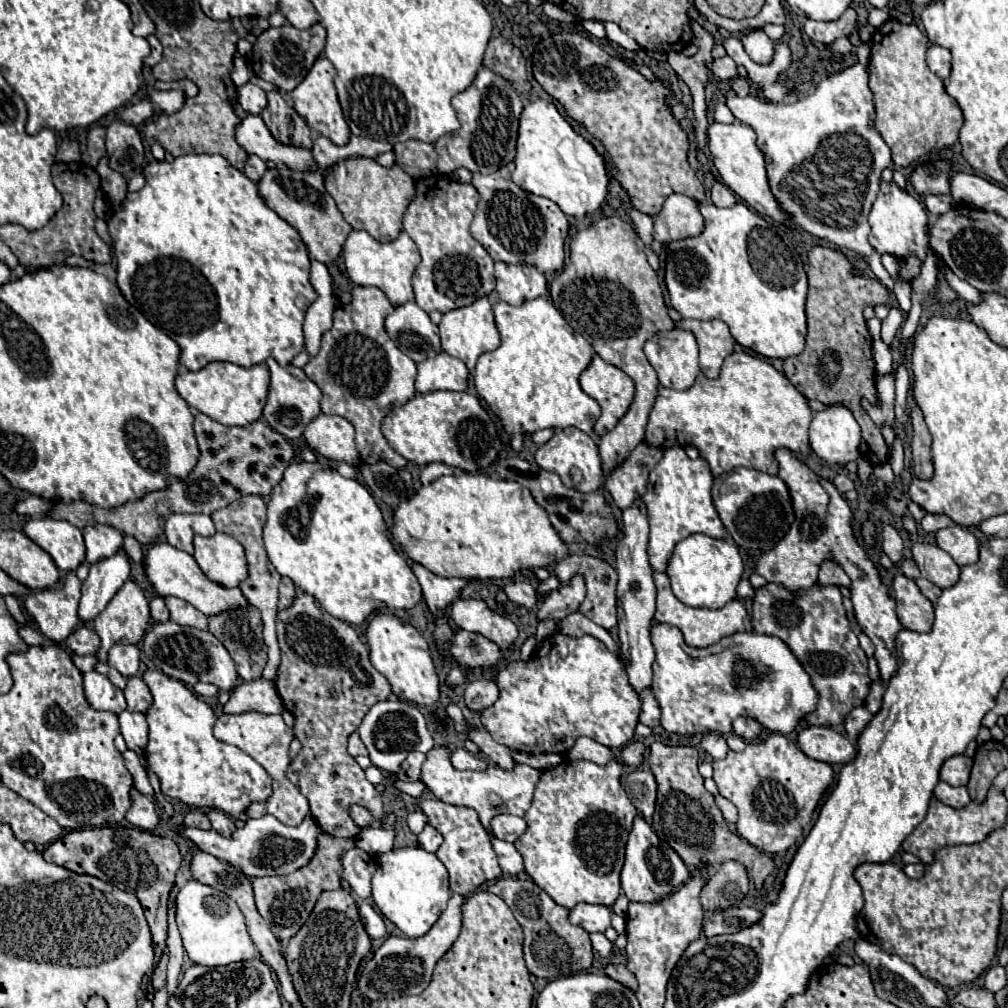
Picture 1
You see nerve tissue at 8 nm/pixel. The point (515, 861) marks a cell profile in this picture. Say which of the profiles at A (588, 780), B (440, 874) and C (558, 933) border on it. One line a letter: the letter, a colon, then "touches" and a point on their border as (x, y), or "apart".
A: touches (522, 857)
B: apart
C: touches (513, 876)

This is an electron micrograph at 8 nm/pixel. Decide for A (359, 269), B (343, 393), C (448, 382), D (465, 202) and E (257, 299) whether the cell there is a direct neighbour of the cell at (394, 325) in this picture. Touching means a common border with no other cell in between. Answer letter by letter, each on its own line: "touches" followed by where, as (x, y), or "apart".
A: touches (404, 303)
B: touches (395, 342)
C: touches (430, 357)
D: touches (420, 307)
E: apart

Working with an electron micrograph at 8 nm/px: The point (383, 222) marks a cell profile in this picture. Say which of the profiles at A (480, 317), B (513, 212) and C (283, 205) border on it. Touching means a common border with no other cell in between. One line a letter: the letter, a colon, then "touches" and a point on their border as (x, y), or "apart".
A: apart
B: apart
C: touches (332, 196)

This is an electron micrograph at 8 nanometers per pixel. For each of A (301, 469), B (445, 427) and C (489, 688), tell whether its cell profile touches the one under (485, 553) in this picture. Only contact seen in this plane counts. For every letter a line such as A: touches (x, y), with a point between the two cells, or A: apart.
A: touches (398, 548)
B: touches (466, 471)
C: apart

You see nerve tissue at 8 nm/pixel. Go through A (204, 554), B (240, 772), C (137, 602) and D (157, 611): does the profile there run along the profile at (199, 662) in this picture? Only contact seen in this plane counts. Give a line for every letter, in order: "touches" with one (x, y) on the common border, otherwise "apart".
A: apart
B: touches (172, 677)
C: touches (145, 633)
D: touches (160, 622)

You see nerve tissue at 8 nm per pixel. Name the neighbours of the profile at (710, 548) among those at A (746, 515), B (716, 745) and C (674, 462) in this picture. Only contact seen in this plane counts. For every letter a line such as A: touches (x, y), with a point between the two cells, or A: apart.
A: touches (734, 543)
B: apart
C: touches (685, 538)

